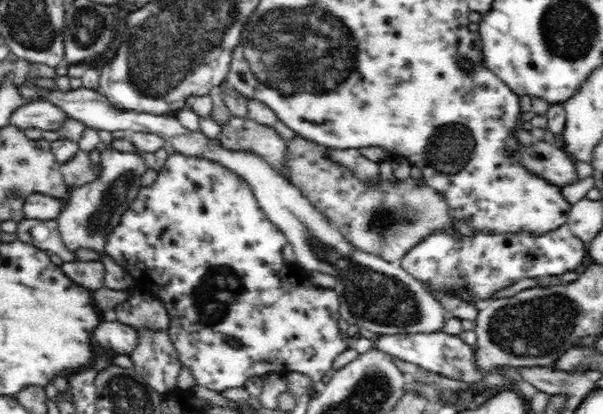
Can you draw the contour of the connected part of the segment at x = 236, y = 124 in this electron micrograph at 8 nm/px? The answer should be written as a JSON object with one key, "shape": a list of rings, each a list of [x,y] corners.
{"shape":[[[231,117],[221,123],[217,139],[233,150],[253,150],[265,158],[277,169],[277,172],[288,177],[284,169],[284,147],[286,140],[277,135],[277,132],[267,125],[263,125],[245,117]]]}

